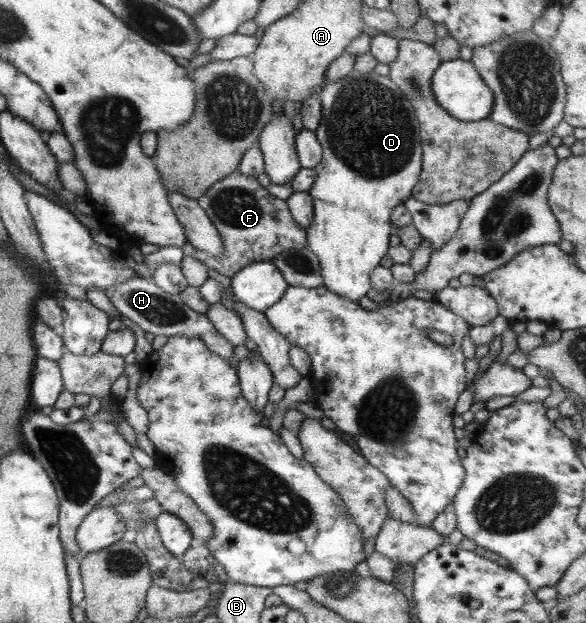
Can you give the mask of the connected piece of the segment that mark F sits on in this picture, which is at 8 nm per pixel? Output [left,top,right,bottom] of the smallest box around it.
[192,170,306,278]

